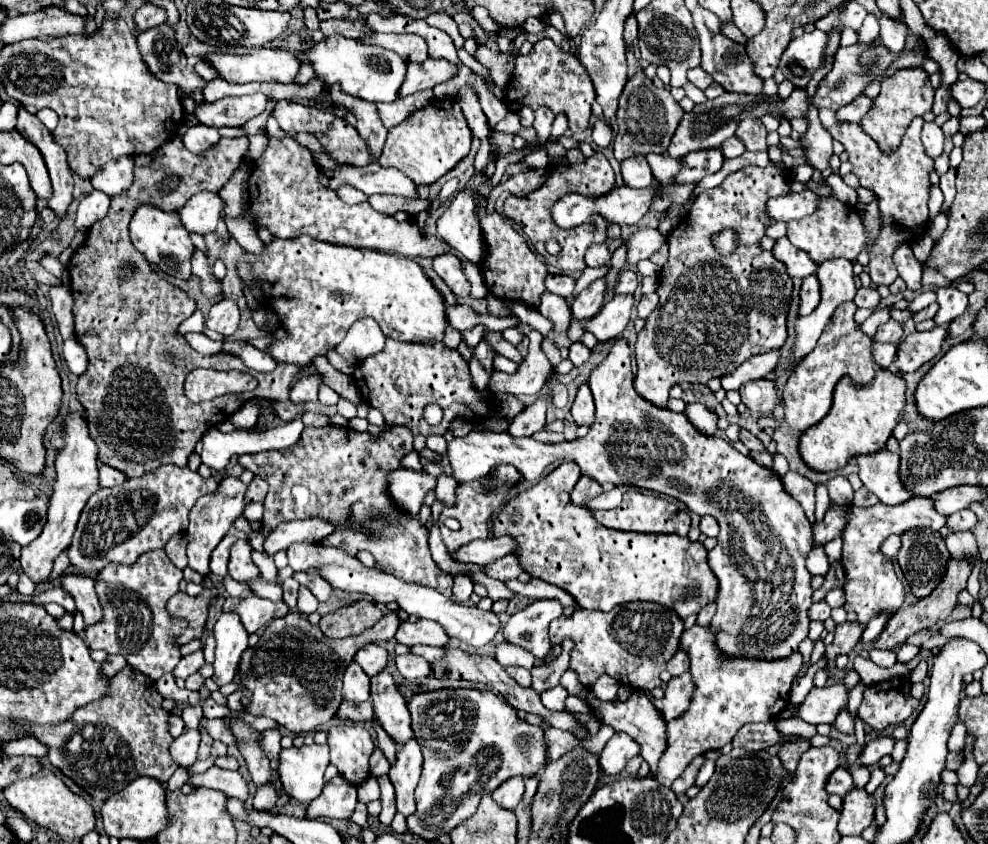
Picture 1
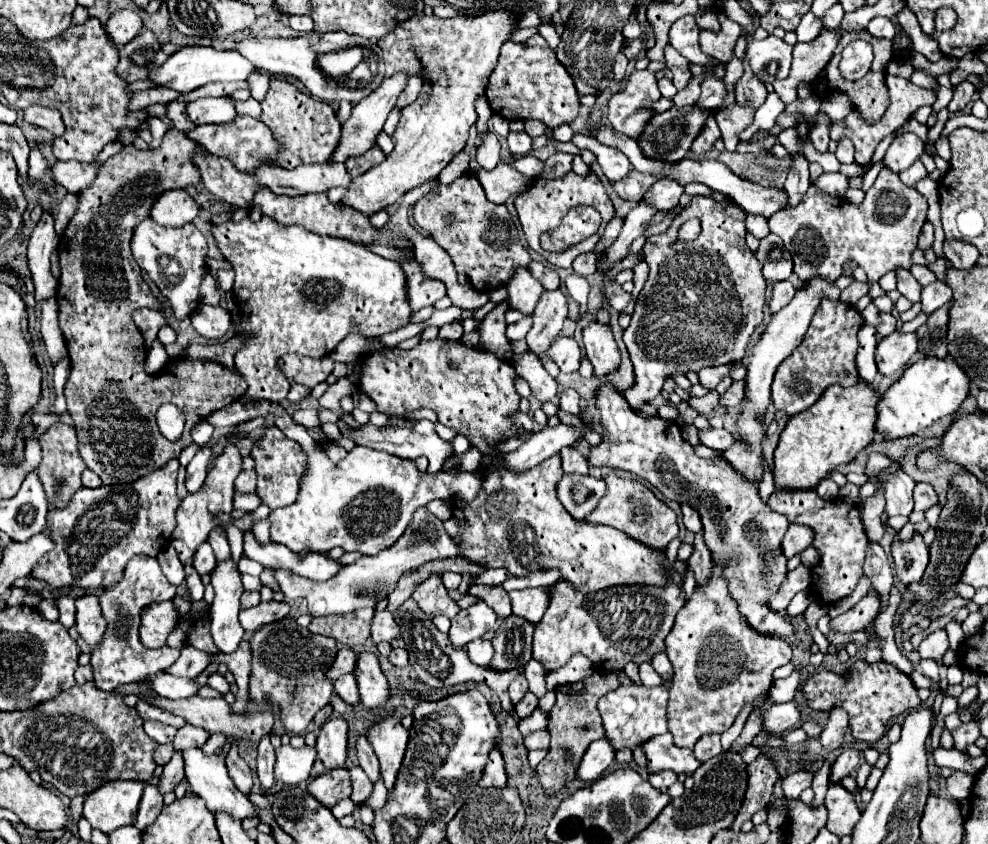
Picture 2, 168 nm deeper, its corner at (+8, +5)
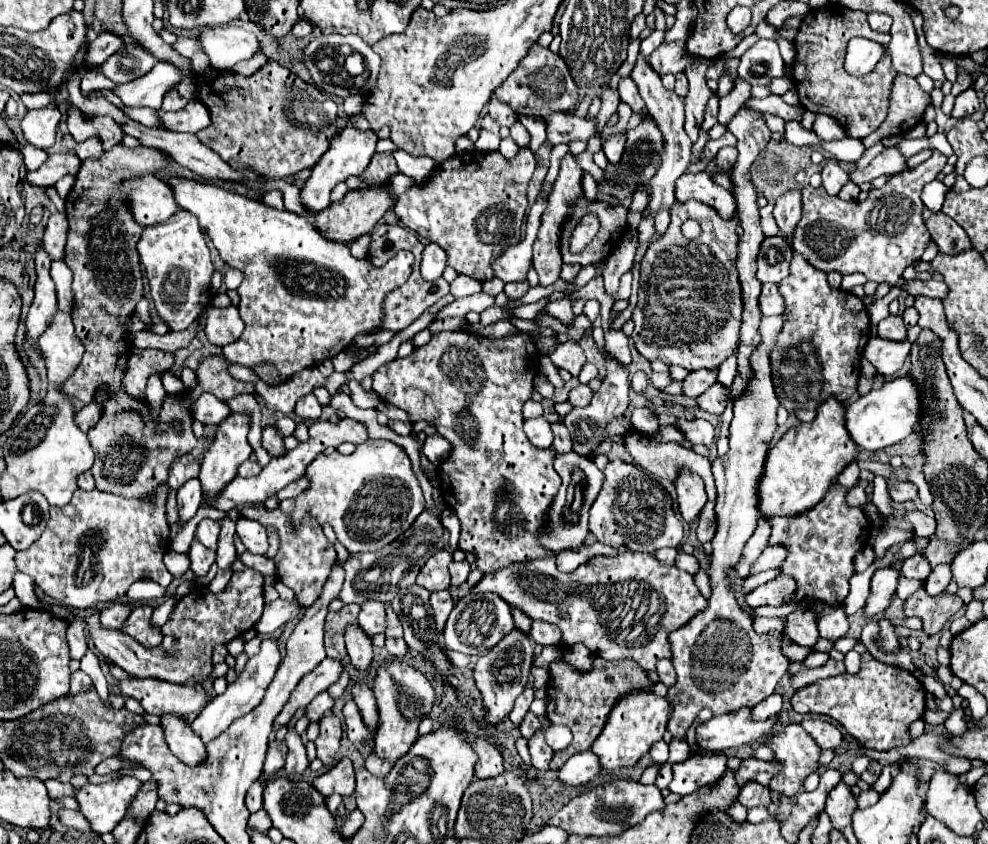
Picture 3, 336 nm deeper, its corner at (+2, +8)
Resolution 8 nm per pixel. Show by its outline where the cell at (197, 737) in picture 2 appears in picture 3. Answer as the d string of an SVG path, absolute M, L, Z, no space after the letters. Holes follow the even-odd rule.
M264 639L260 645L260 651L248 659L246 667L242 669L242 673L238 673L238 677L234 679L234 683L230 683L226 687L226 691L222 695L216 695L204 709L202 713L192 721L192 729L202 737L204 743L212 741L214 737L218 737L224 729L228 729L228 725L232 721L236 721L238 717L250 713L254 707L260 705L266 687L270 685L270 681L274 679L274 673L280 665L280 649L278 649L278 641L276 639Z

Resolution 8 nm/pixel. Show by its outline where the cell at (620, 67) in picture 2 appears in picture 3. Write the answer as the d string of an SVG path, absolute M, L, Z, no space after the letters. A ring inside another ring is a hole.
M624 77L620 79L620 85L618 85L618 93L620 93L620 99L624 99L634 113L640 113L644 119L648 117L648 111L644 109L644 101L640 99L640 93L634 85L634 81L630 81L630 77Z

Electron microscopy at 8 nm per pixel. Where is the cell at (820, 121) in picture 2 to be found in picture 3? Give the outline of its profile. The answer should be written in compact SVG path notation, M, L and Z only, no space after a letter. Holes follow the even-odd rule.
M826 161L822 167L822 187L826 189L828 195L838 195L838 191L848 183L848 173L836 163L836 161Z

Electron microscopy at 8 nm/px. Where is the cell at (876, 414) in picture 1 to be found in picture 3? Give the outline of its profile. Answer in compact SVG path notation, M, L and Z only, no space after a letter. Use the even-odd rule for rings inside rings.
M830 397L826 403L820 405L818 415L812 423L800 423L792 427L766 455L766 469L762 473L762 481L758 481L758 513L764 519L770 519L774 515L778 517L796 517L800 513L806 513L810 507L818 505L822 497L826 495L828 487L836 481L838 473L854 461L856 445L850 441L850 435L846 433L844 427L844 405L836 399Z

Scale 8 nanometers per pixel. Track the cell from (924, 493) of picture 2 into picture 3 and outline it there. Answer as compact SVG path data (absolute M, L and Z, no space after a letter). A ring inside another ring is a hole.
M908 481L892 485L892 487L888 489L888 493L890 493L890 499L892 499L894 503L902 503L902 501L910 501L910 499L914 499L914 497L918 495L916 487L914 487L912 483L908 483Z

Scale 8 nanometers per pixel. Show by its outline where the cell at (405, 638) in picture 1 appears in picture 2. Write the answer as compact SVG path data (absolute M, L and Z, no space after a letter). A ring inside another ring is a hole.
M388 610L376 612L376 616L372 620L370 636L374 642L392 642L392 640L400 638L400 624L394 620L392 612L388 612Z

